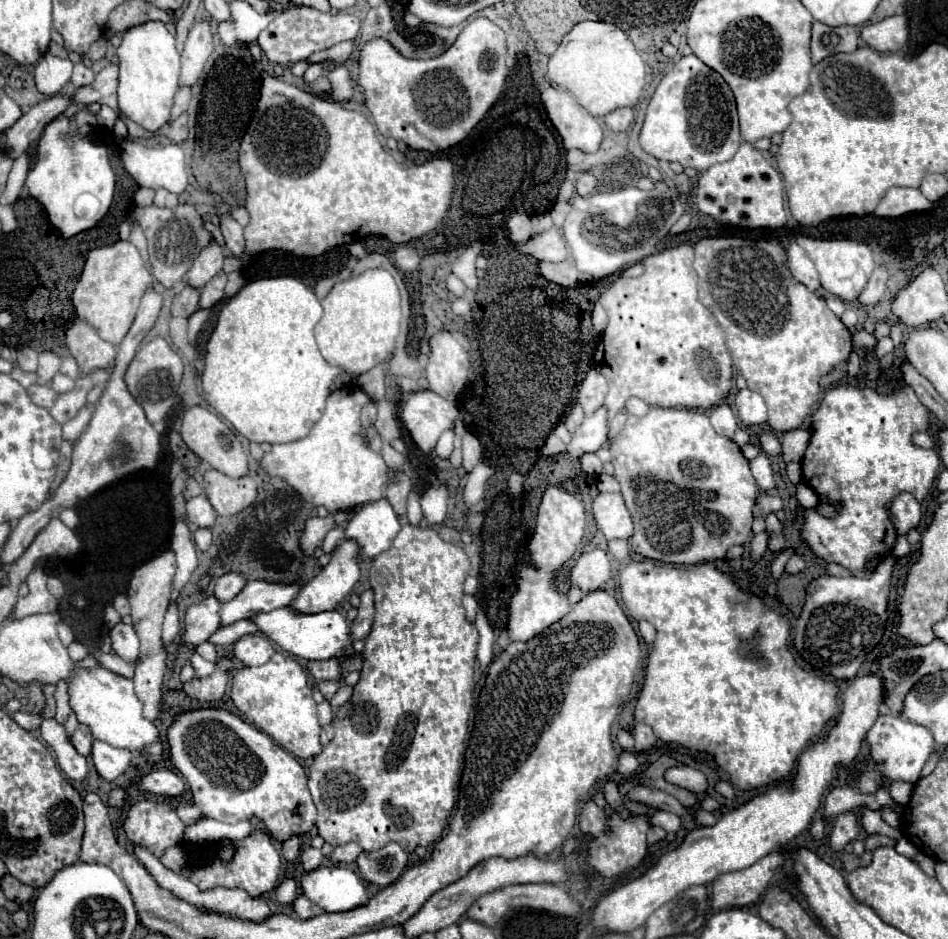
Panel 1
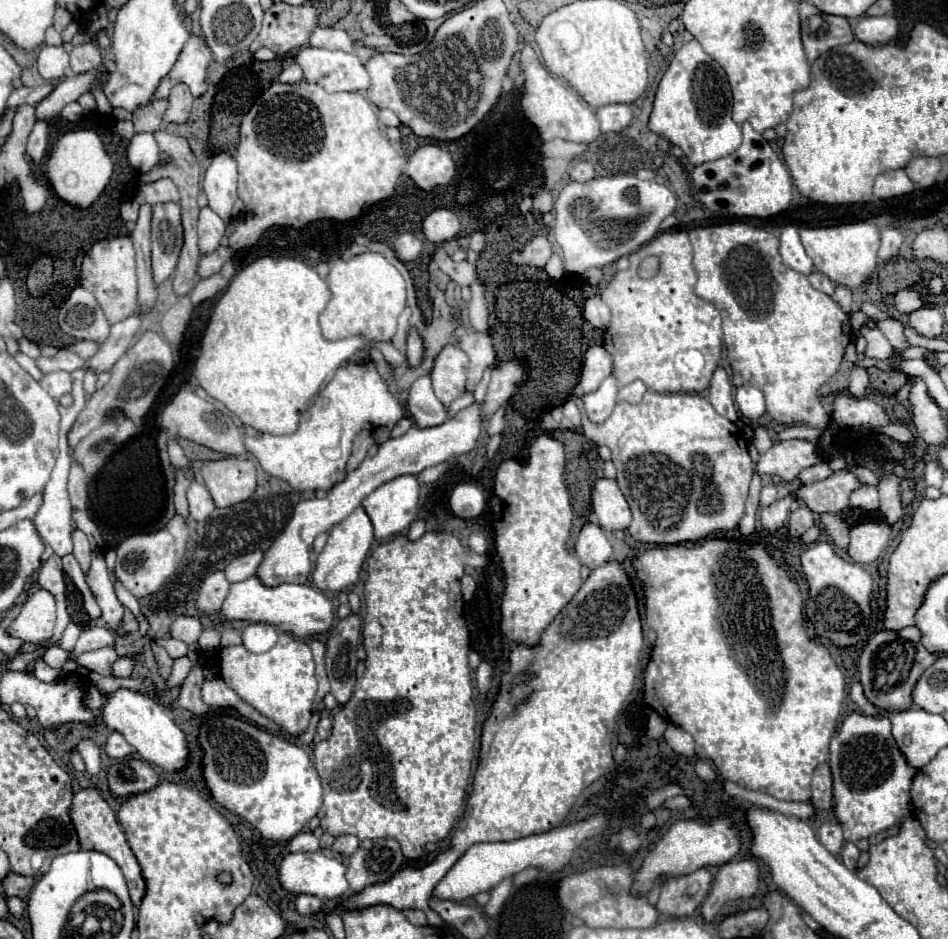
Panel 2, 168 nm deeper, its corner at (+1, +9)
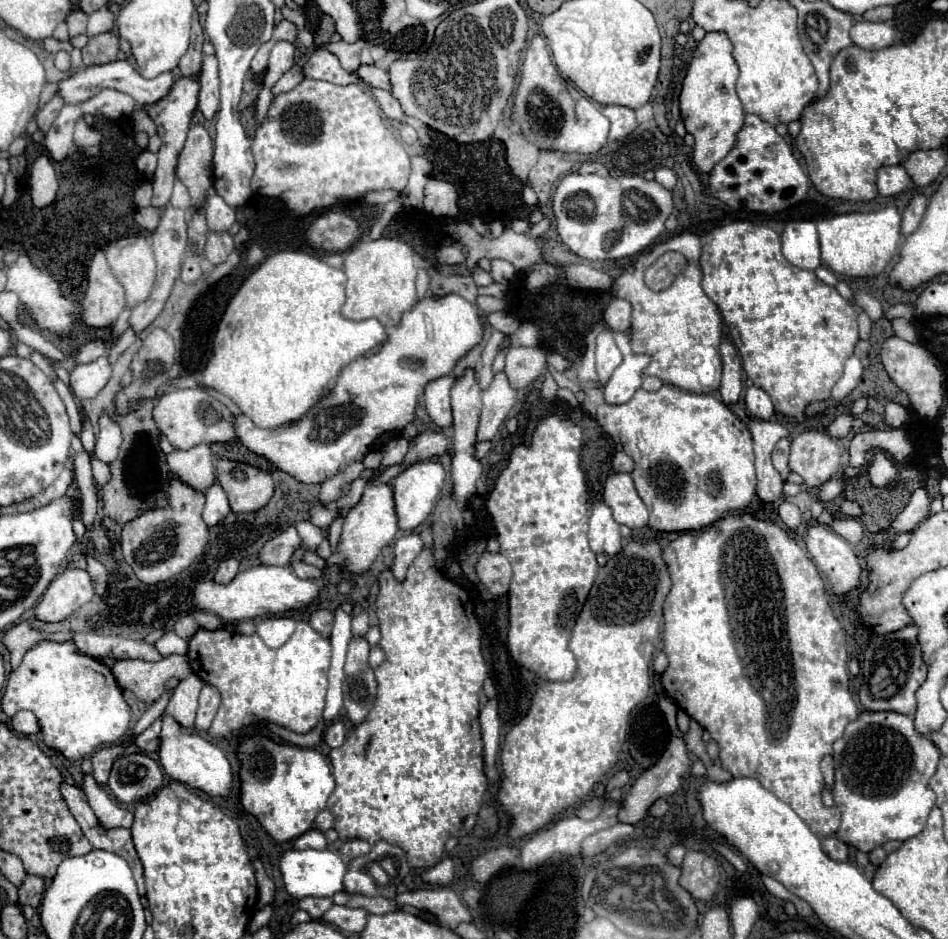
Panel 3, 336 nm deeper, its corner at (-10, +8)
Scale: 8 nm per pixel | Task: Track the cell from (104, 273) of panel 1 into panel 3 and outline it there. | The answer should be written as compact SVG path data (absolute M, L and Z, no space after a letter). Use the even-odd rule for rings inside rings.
M131 236L111 242L105 248L107 264L125 290L127 308L133 310L151 294L155 282L155 256L145 236Z

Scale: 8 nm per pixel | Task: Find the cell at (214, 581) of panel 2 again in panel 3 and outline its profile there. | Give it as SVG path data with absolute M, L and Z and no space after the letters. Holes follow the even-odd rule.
M229 558L229 560L225 560L225 562L219 564L217 574L215 574L215 582L217 584L229 584L235 578L237 572L239 572L239 562L233 560L233 558Z

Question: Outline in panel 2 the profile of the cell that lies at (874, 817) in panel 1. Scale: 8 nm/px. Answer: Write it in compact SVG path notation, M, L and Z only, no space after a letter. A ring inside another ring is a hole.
M850 713L840 731L830 739L830 769L832 769L832 793L834 793L834 815L844 829L844 839L858 843L860 839L868 839L880 831L894 827L898 821L912 813L912 797L910 785L918 773L918 769L910 767L902 751L898 749L892 737L892 723L886 715L866 715L866 713Z

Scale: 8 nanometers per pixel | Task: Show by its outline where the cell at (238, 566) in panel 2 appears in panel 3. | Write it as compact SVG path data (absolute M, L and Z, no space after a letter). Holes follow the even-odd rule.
M289 526L285 532L281 532L279 536L275 536L273 540L269 540L261 552L259 552L259 560L261 564L275 564L275 566L287 566L289 558L293 554L293 550L301 544L301 538L295 530L295 526Z

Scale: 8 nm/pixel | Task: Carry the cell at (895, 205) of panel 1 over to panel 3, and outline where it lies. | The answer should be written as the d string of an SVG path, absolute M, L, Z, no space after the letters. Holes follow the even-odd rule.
M885 166L877 172L877 188L881 196L897 196L905 192L911 184L903 166Z

